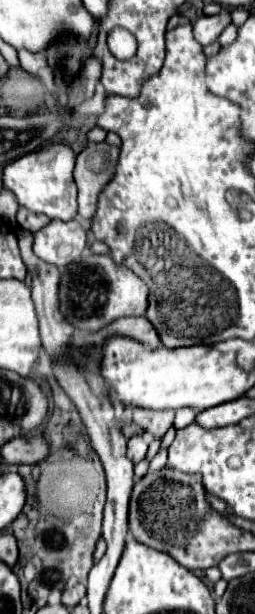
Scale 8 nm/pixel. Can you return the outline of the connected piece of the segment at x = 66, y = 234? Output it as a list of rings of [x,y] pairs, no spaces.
[[[74,218],[68,222],[52,220],[34,234],[34,252],[56,266],[66,266],[78,260],[86,248],[86,228]]]

